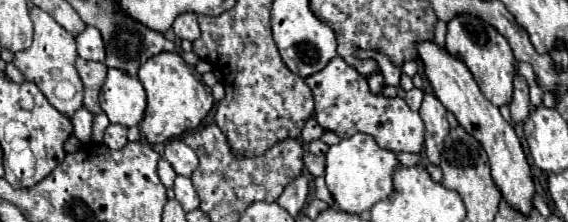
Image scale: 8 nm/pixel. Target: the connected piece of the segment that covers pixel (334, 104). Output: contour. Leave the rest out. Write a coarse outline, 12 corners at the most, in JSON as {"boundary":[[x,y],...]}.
{"boundary":[[341,56],[305,80],[315,120],[391,152],[423,148],[403,98],[375,96]]}

